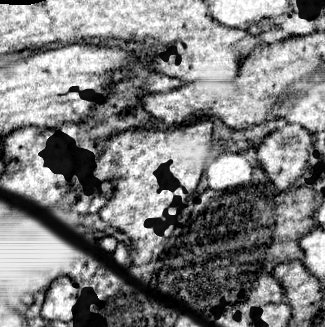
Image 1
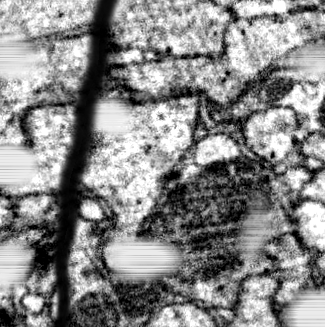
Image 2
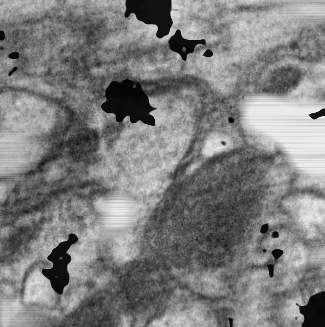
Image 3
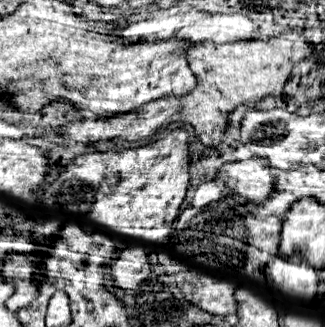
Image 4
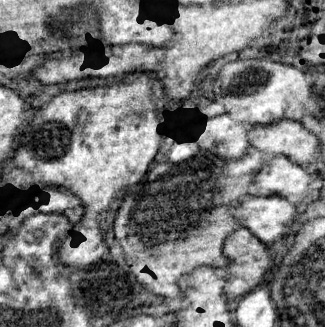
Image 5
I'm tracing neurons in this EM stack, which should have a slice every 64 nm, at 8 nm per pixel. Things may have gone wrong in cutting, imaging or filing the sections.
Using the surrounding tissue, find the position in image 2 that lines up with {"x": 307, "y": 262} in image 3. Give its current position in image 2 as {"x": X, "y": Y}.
{"x": 305, "y": 271}

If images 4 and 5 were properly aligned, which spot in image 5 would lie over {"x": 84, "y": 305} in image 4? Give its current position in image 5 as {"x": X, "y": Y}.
{"x": 33, "y": 277}

